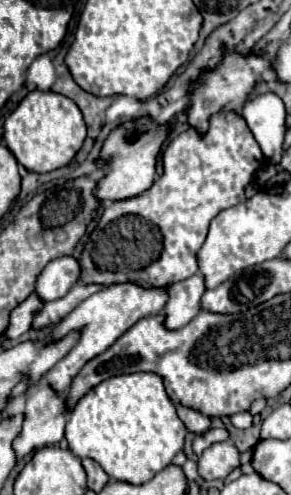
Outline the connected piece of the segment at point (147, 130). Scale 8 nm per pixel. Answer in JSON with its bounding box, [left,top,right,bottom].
[94,115,174,203]

